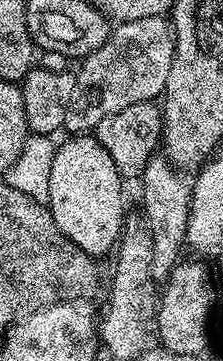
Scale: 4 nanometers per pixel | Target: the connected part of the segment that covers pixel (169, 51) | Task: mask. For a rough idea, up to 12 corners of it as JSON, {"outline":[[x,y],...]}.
{"outline":[[118,22],[78,62],[63,129],[162,98],[175,30]]}

